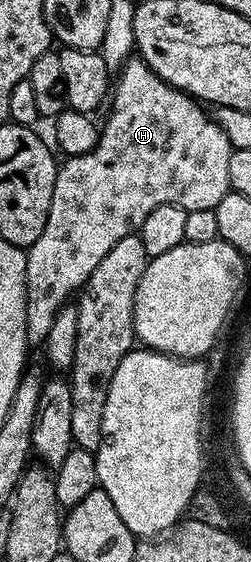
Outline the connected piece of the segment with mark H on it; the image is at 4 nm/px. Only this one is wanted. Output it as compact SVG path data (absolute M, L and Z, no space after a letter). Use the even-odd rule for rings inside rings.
M131 56L122 65L113 82L113 93L109 98L110 106L111 115L104 122L101 122L99 139L94 148L81 156L68 157L66 159L67 163L64 166L62 163L56 169L55 183L53 184L53 200L49 204L49 220L45 220L45 228L41 231L41 236L37 236L37 240L26 251L25 284L27 285L27 291L25 292L25 324L27 325L28 343L42 343L47 339L49 330L53 328L53 320L60 308L68 305L72 301L73 296L78 295L83 285L89 280L89 276L93 276L93 268L97 268L97 264L101 264L101 260L105 260L105 256L109 256L109 251L113 249L113 244L125 240L125 236L136 233L141 228L141 224L145 224L145 216L149 216L149 212L153 212L153 208L157 208L161 204L173 204L174 206L180 206L181 209L186 211L214 210L215 206L221 204L221 200L231 190L231 185L229 184L229 156L233 147L229 136L225 136L225 132L216 124L214 117L210 113L206 114L203 111L206 109L196 99L192 98L190 94L186 94L183 90L173 88L165 80L161 80L161 76L157 76L157 72L153 72L153 68L149 68L143 58Z

